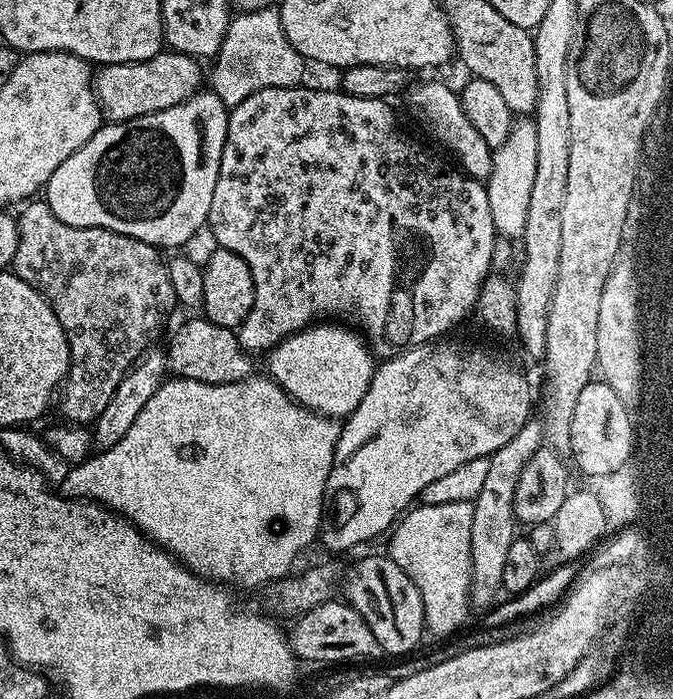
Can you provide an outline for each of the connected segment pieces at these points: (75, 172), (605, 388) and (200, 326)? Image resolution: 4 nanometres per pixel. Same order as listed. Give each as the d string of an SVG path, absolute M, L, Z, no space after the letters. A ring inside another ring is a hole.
M201 90L190 99L170 106L170 110L158 110L117 124L105 123L90 142L74 150L74 154L54 170L46 185L50 210L66 222L66 226L109 228L161 250L186 243L208 223L214 182L218 182L218 166L222 166L222 146L226 146L229 111L218 94Z
M593 382L578 394L578 403L574 406L574 423L570 425L571 459L576 459L578 467L585 477L610 474L634 456L634 420L628 417L629 405L614 394L609 384Z
M206 318L188 320L172 336L166 347L166 364L177 377L201 380L207 384L229 384L253 375L253 357L240 345L239 335L233 329L223 328Z

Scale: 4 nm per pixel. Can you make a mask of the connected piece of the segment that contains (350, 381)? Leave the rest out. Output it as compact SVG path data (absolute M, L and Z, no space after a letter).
M317 322L286 337L267 353L266 360L267 375L289 398L312 412L333 418L346 418L362 402L377 366L363 335L340 322Z

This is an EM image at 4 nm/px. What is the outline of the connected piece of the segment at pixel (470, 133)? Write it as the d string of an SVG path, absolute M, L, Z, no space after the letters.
M428 80L425 84L413 83L407 89L408 108L412 116L420 124L428 127L428 132L444 148L449 148L456 155L455 163L474 179L484 182L492 173L492 154L494 149L486 146L486 138L474 130L470 118L466 118L464 101L461 93L456 92L448 84L439 84L436 80Z

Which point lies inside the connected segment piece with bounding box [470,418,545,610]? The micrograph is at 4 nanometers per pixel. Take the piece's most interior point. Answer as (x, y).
(494, 529)

